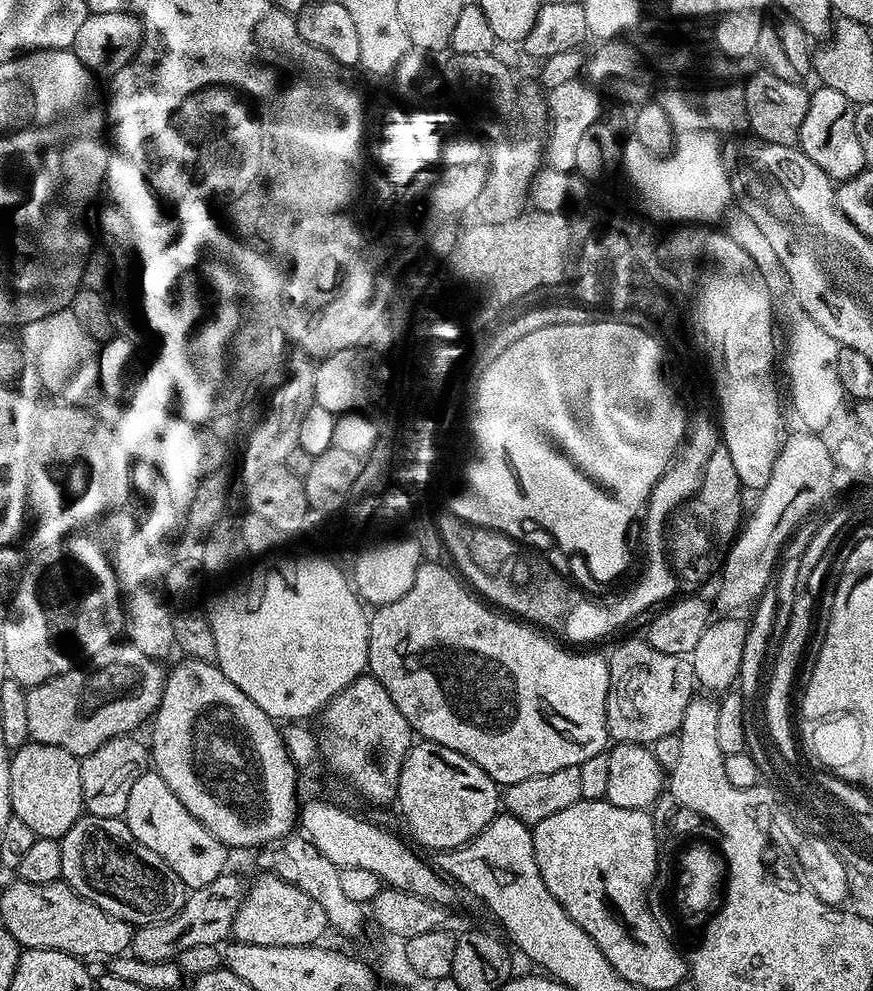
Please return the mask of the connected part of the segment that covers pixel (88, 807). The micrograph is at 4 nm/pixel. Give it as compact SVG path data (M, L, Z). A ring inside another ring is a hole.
M139 735L115 736L110 742L102 742L98 750L80 760L80 773L82 774L82 798L84 799L84 812L89 816L98 818L120 818L126 810L126 802L130 799L130 789L134 782L142 778L144 772L150 768L150 748L147 743L139 740Z

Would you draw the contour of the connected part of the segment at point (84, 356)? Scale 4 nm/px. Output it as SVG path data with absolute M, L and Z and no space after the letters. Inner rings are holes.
M70 310L55 312L46 318L23 325L19 329L18 343L25 355L36 359L36 376L49 397L59 398L66 404L91 405L95 396L101 395L98 341L82 330L78 318Z

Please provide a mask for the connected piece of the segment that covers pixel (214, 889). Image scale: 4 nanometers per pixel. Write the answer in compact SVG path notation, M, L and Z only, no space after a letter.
M232 870L214 878L201 888L193 888L188 893L188 900L174 918L157 924L141 924L133 931L131 955L142 958L142 962L166 962L175 960L192 946L220 946L232 936L234 918L244 901L246 880L235 876Z

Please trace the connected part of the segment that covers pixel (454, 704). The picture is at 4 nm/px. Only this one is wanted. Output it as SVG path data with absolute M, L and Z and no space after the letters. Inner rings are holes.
M421 562L414 574L414 586L410 586L410 590L406 590L406 594L402 594L402 598L398 598L398 602L379 605L371 613L368 621L370 650L368 651L367 671L375 680L382 682L382 686L386 686L386 694L390 694L390 698L394 698L394 706L398 706L398 710L402 710L402 718L406 718L413 733L438 746L458 750L458 754L470 758L470 762L479 766L498 786L526 782L526 778L554 774L554 770L579 768L582 762L586 762L586 758L594 758L594 754L605 751L610 744L606 726L608 691L610 690L610 670L607 659L596 652L584 652L588 650L576 650L576 653L572 653L567 652L564 648L559 648L554 641L547 640L548 636L543 631L521 622L511 615L493 610L483 599L477 598L469 591L465 581L451 567L448 567L449 569L444 567L443 563Z

